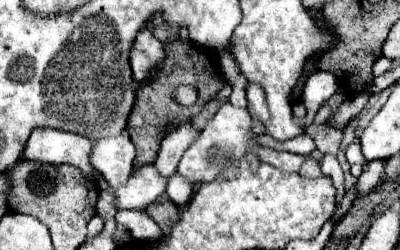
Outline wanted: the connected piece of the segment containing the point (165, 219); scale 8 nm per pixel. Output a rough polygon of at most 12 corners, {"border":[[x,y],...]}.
{"border":[[172,202],[152,204],[146,212],[164,234],[180,220],[180,208]]}

